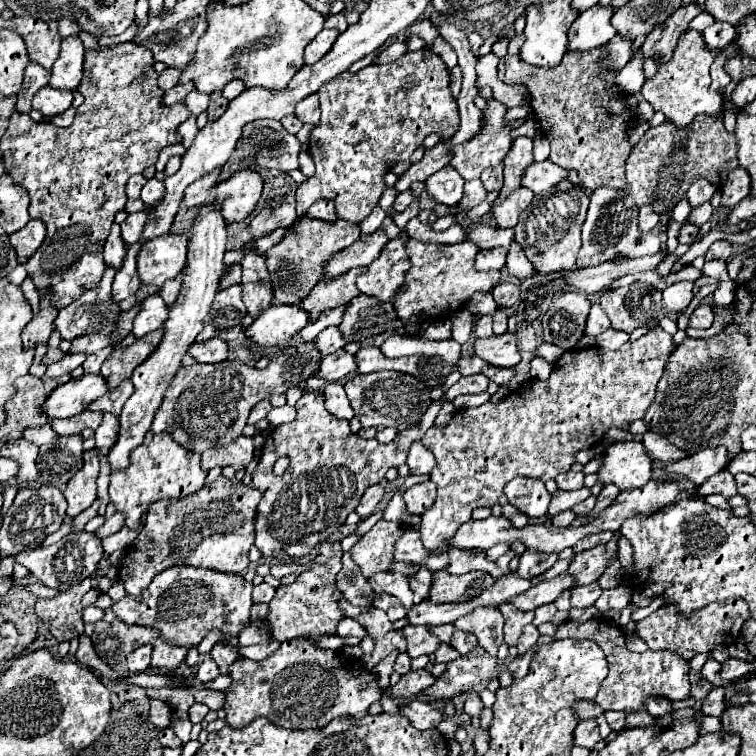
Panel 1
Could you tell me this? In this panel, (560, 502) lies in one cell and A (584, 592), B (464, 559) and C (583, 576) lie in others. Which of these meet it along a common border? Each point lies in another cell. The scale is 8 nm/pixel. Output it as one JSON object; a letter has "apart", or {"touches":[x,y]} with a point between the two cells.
{"A":"apart","B":"apart","C":"apart"}

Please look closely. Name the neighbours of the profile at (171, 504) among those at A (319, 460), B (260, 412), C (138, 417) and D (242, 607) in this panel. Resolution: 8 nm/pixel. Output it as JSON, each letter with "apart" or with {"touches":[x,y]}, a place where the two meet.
{"A":{"touches":[256,511]},"B":"apart","C":"apart","D":{"touches":[186,565]}}

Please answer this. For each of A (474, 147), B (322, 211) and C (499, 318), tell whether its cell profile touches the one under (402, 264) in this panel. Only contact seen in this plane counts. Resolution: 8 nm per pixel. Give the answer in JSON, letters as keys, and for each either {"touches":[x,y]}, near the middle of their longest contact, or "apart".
{"A":"apart","B":"apart","C":"apart"}

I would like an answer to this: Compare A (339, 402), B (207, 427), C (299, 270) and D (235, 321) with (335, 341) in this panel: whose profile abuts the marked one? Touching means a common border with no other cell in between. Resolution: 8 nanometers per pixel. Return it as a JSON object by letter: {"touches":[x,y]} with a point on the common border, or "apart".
{"A":"apart","B":{"touches":[317,349]},"C":"apart","D":"apart"}

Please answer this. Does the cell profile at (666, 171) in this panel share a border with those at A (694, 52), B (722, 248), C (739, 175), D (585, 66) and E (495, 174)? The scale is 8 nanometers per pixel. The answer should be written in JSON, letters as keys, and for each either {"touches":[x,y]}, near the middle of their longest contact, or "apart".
{"A":{"touches":[692,120]},"B":"apart","C":{"touches":[728,176]},"D":{"touches":[625,168]},"E":"apart"}

